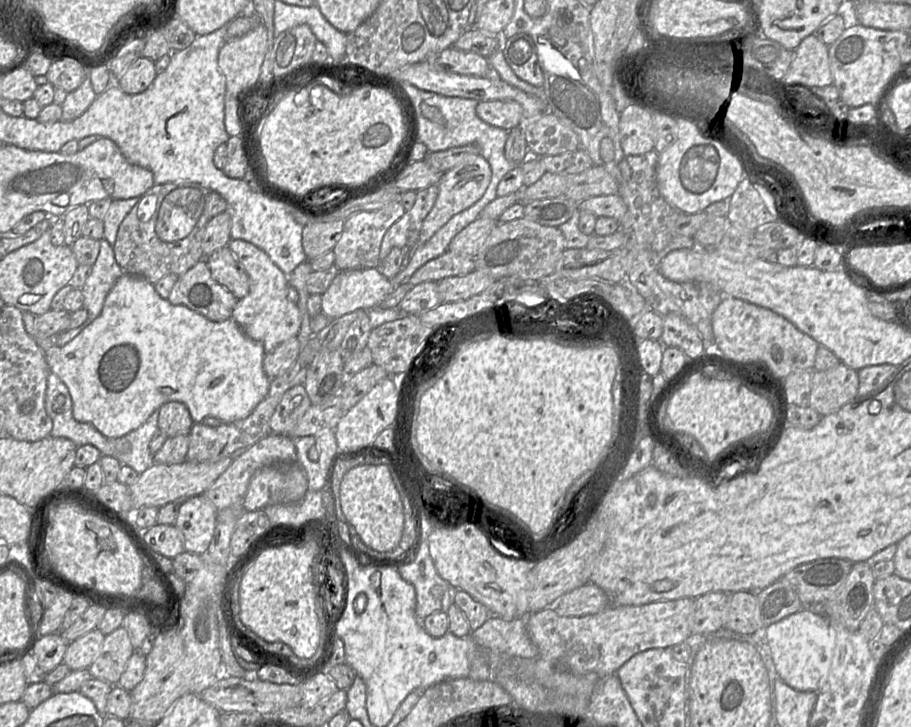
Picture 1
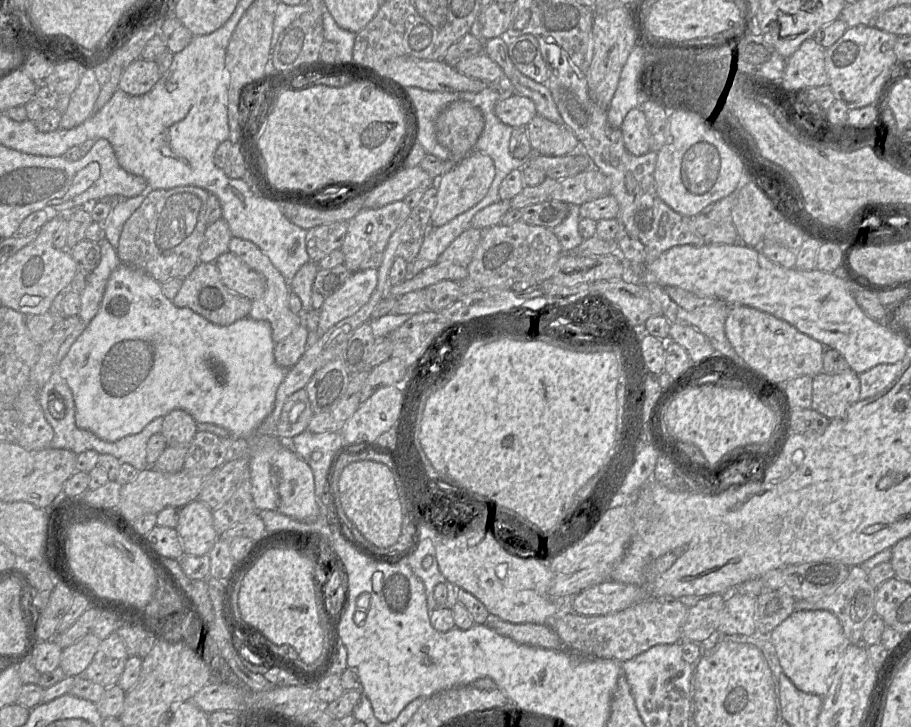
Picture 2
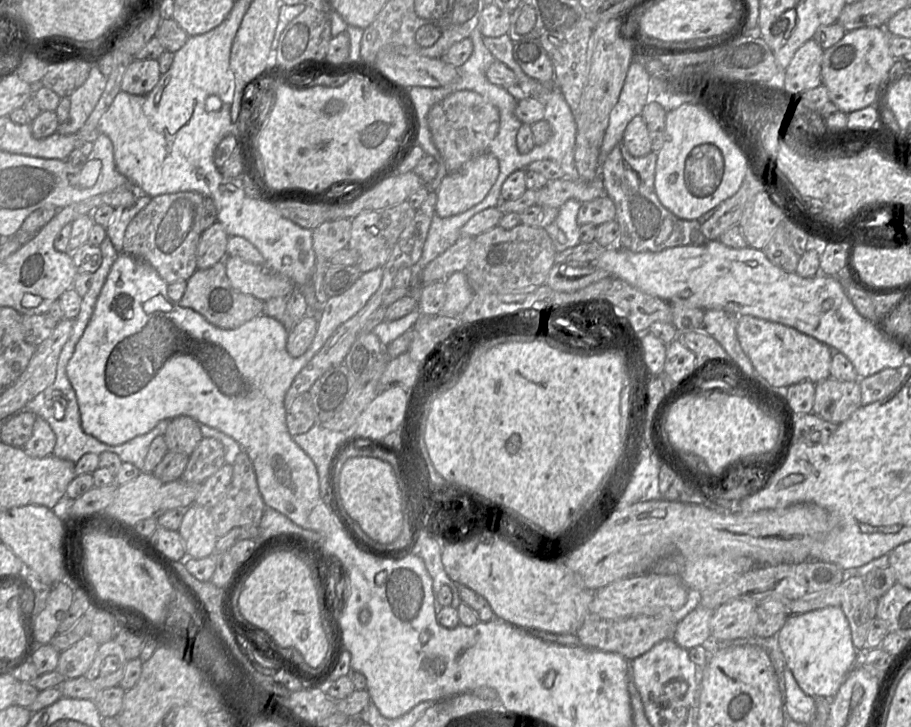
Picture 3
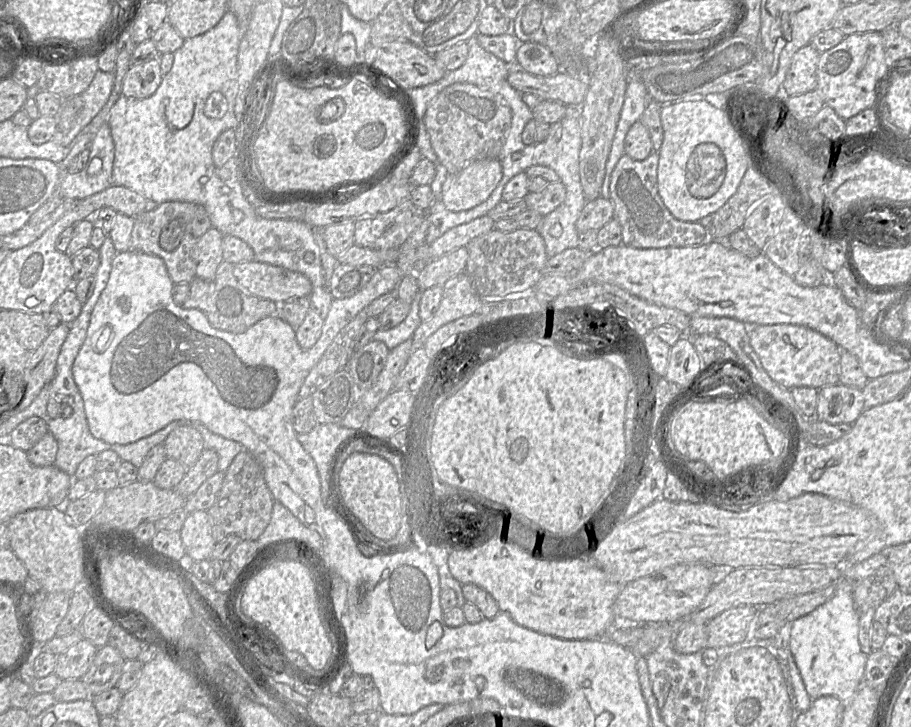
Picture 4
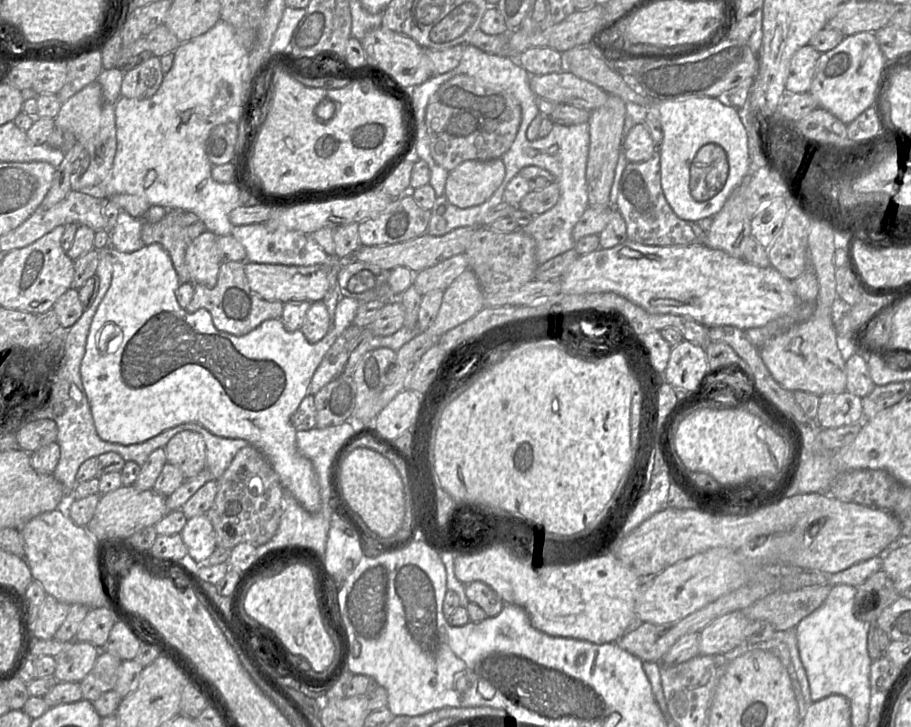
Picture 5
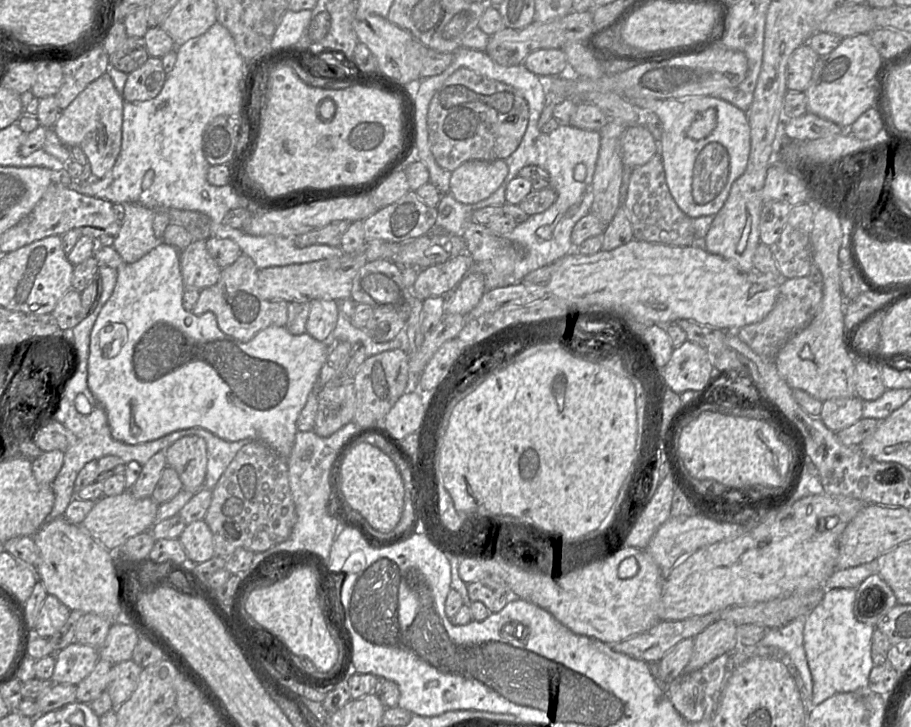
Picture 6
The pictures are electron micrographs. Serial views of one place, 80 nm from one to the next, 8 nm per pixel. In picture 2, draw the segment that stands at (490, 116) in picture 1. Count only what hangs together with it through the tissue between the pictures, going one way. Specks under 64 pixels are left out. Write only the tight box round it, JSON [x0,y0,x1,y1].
[494,93,537,128]

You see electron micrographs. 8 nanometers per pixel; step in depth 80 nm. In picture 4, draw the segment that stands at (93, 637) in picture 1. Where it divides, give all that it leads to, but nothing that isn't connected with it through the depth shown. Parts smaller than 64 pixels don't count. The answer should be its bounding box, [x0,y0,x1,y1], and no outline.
[54,639,98,679]

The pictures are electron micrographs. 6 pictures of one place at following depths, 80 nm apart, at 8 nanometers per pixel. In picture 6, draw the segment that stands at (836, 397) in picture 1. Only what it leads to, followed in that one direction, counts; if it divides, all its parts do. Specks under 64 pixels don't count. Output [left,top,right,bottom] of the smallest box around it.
[820,396,863,432]

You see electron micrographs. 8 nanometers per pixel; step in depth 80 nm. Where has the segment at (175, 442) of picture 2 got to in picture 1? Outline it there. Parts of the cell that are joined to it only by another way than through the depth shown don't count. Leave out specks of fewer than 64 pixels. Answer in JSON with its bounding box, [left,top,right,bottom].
[158,401,194,437]

